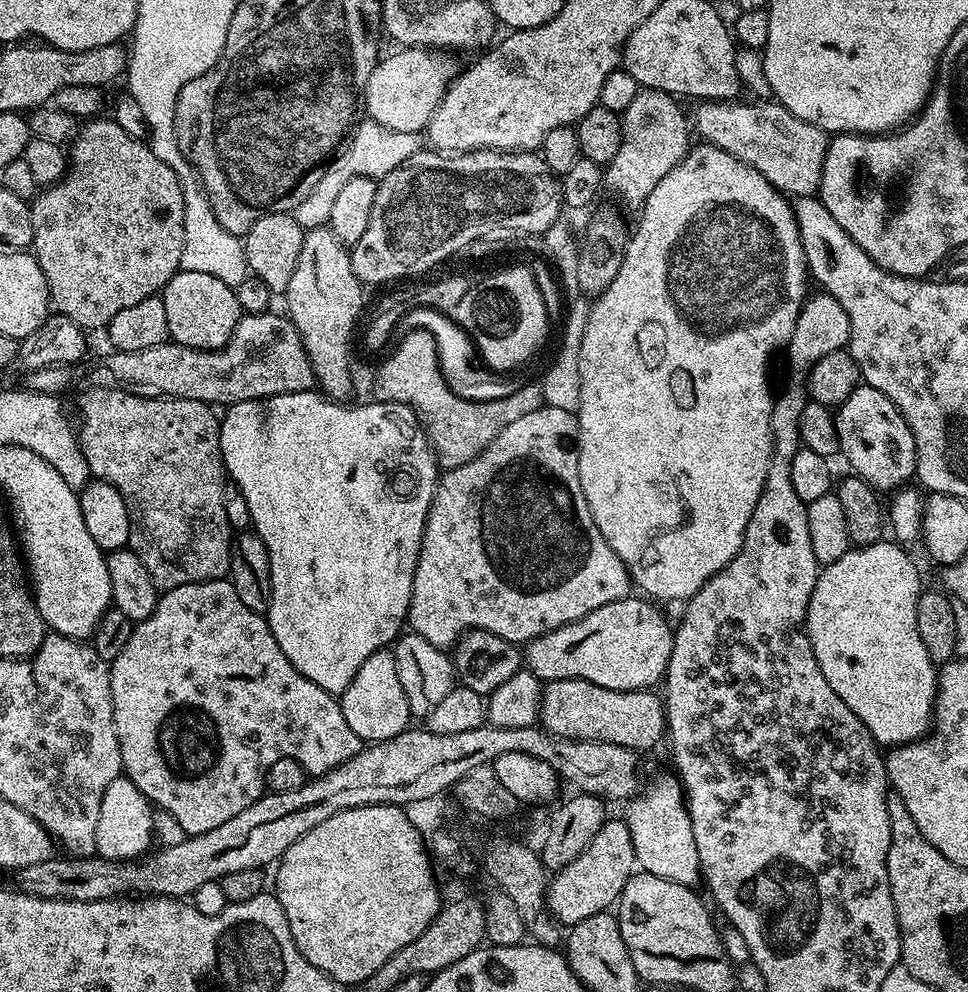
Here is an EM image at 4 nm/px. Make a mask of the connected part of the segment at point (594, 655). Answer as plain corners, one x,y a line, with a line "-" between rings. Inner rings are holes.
635,595
598,606
598,610
558,630
529,640
527,671
534,673
541,682
585,680
594,682
594,686
606,686
606,690
623,692
639,692
659,685
668,671
674,628
671,623
668,625
667,618
651,599

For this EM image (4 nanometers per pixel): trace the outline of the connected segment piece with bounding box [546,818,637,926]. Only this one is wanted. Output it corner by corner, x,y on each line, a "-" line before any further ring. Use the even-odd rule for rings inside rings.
620,818
605,819
602,830
594,834
594,842
586,846
586,850
582,850
582,854
578,854
574,862
559,869
549,879
546,887
546,908
551,919
561,925
571,926
582,922
582,918
609,911
620,899
622,890
636,867
636,855
627,824

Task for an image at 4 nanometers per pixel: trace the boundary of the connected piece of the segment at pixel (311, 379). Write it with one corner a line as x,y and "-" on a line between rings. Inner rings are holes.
275,310
249,312
241,315
234,326
234,334
220,348
205,350
182,346
175,342
165,342
158,346
146,346
137,352
109,351
109,356
101,364
92,368
91,383
98,388
122,388
135,396
145,396
151,400
175,398
178,400
200,400
209,406
227,406
247,400
265,400
267,396
281,396
291,392
306,392
316,384
316,375
300,331
287,315
279,316

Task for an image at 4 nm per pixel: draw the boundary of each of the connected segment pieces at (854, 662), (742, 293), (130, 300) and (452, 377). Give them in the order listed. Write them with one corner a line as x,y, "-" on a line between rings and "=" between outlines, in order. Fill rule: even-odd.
888,538
865,548
849,547
848,552
842,554
842,558
838,558
838,562
823,565
819,569
816,585
810,594
808,613
804,619
804,631
810,638
814,658
818,658
818,670
826,674
826,682
830,682
834,694
838,694
838,698
842,698
842,702
846,702
846,706
850,706
850,710
858,714
858,718
867,726
877,745
880,746
885,746
884,744
901,746
928,736
934,724
934,709
937,707
938,664
930,658
926,646
922,646
922,634
918,634
918,598
922,591
920,572
916,569
915,562
903,551
907,552
899,543
=
700,142
697,145
697,148
696,145
689,147
688,153
684,155
684,161
678,166
674,166
674,170
670,170
670,174
666,174
666,178
662,178
662,182
658,182
658,186
654,186
654,190
650,190
646,202
639,209
640,221
637,222
636,229
634,227
631,229
628,242
624,245
624,257
618,274
614,274
610,286
591,301
588,309
588,321
582,334
580,357
578,358
578,374
582,378
582,398
580,399
578,413
580,422
578,478
582,482
582,494
586,494
586,506
590,506
590,514
594,514
594,526
598,526
598,530
602,530
602,538
606,538
610,550
614,550
614,554
618,554
618,558
622,558
622,562
628,568
631,583
635,587
637,584
641,588
639,591
645,597
656,602
661,602
660,600
688,601
709,578
714,574
718,574
718,570
725,568
740,553
740,547
744,541
744,531
750,522
750,514
754,514
754,506
762,494
770,470
770,462
772,461
772,401
774,399
774,388
768,385
768,367
771,366
776,351
779,348
781,351
787,345
788,339
794,334
794,326
800,308
810,292
810,289
808,289
808,284
810,285
808,263
804,257
798,222
796,221
795,211
790,205
789,197
785,193
779,192
766,178
762,178
762,174
758,174
758,170
754,170
743,164
738,158
734,158
734,154
726,154
726,150
715,148
714,145
707,142
=
104,118
89,119
77,131
70,144
70,163
67,172
56,183
49,184
43,190
37,191
30,204
32,225
34,226
30,248
36,261
42,266
42,274
46,274
46,286
51,307
59,315
70,318
78,327
85,330
107,329
110,318
114,318
114,314
118,314
118,310
126,310
126,306
134,306
146,298
157,295
168,285
172,275
181,271
180,259
184,253
184,191
180,185
178,174
174,174
174,170
170,170
170,166
166,166
166,162
158,159
144,140
136,140
130,134
126,134
126,130
122,130
122,126
118,126
111,118
100,119
=
412,306
408,313
406,311
403,313
402,324
407,331
426,330
434,338
436,349
440,355
440,367
444,370
444,377
447,378
448,383
453,388
463,390
462,395
465,400
506,398
508,392
512,392
517,388
517,381
508,380
502,386
492,377
495,375
491,371
481,367
478,363
477,353
474,351
472,339
451,315
436,311
433,308

